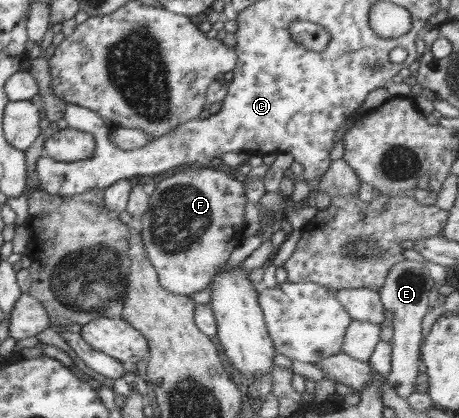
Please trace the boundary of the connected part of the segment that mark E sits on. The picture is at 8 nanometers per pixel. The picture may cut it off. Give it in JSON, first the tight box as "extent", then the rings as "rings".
{"extent":[379,258,438,399],"rings":[[[406,258],[390,267],[386,281],[379,291],[383,307],[392,314],[389,322],[394,328],[391,340],[391,370],[385,378],[385,383],[392,386],[400,397],[406,399],[411,393],[416,392],[416,377],[420,373],[418,365],[421,362],[420,341],[423,340],[422,319],[430,311],[428,294],[436,287],[438,285],[430,277],[424,263]]]}

